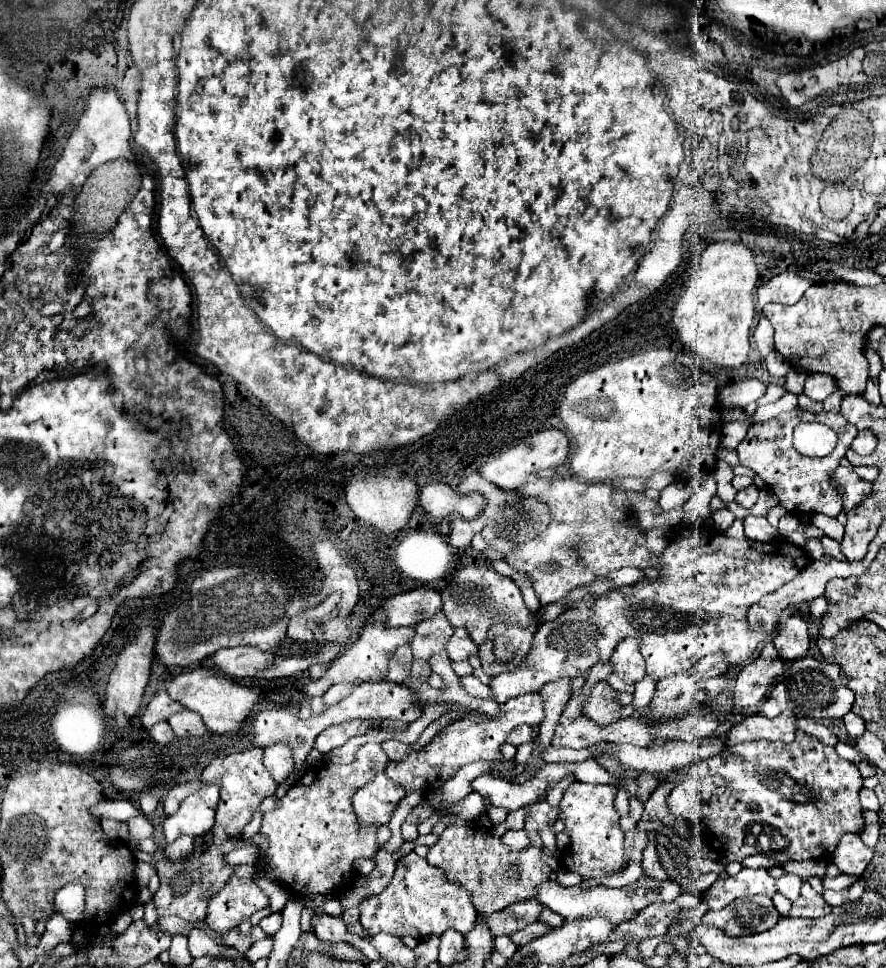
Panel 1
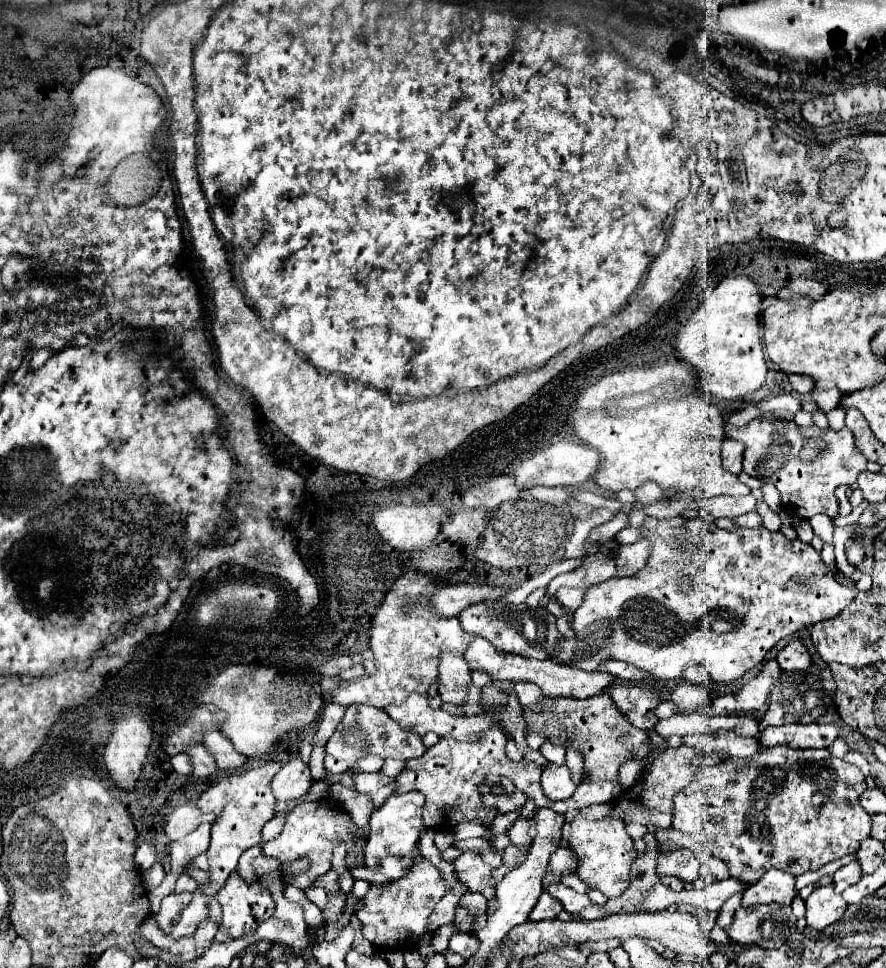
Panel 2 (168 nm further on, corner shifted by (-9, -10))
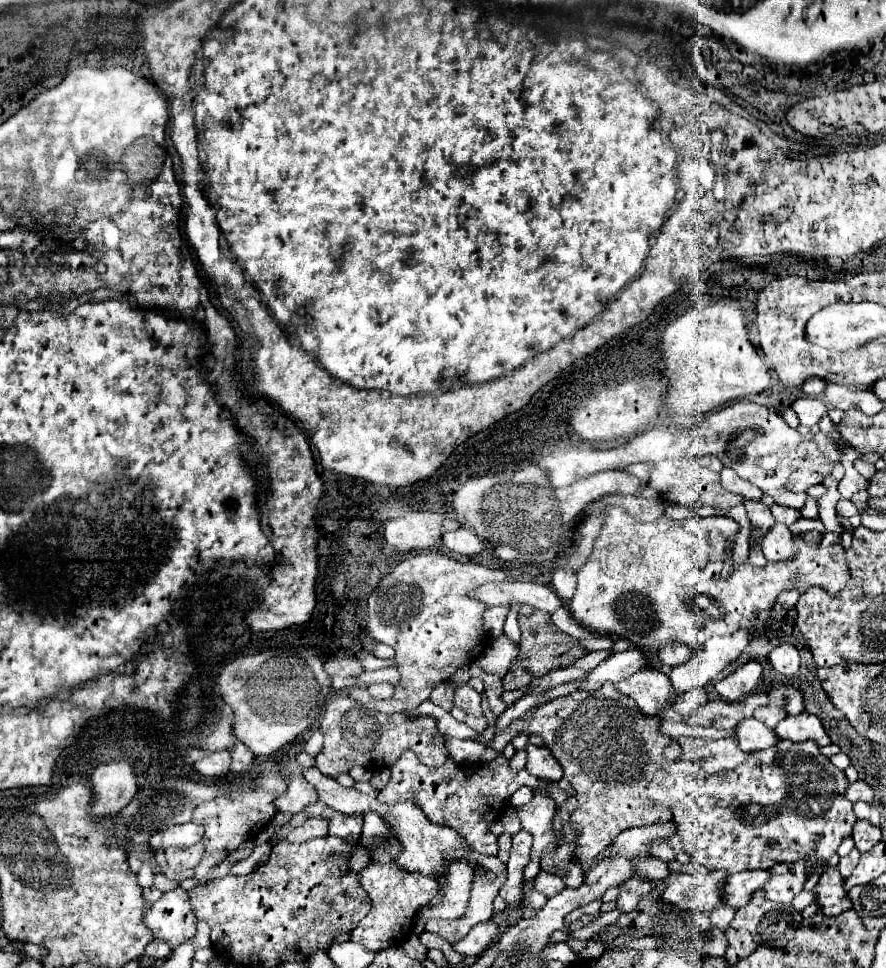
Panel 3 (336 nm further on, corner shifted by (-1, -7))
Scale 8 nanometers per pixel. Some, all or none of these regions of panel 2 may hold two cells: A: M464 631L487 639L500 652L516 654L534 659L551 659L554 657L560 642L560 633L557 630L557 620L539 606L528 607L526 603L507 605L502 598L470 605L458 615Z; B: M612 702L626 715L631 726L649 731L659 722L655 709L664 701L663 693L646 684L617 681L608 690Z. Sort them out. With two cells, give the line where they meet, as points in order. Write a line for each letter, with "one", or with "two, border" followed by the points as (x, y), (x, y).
A: one
B: one

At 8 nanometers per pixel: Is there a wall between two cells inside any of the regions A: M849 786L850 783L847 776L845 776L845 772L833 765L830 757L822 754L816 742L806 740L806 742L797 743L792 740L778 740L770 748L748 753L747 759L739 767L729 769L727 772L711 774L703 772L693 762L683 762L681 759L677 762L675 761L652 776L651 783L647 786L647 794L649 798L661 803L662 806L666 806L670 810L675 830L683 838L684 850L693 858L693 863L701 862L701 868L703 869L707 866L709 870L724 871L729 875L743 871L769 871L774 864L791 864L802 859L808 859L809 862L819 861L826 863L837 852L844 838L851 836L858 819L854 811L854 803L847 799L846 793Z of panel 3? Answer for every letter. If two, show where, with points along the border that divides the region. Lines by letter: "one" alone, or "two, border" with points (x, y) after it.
A: one

